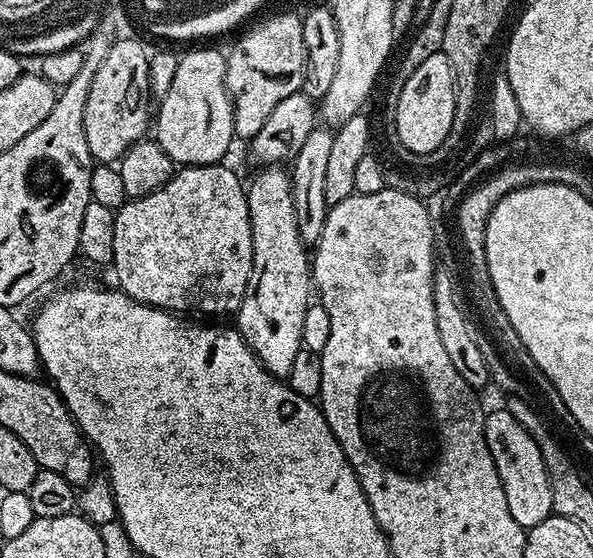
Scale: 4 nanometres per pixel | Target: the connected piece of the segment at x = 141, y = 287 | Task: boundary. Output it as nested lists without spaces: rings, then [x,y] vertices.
[[[191,164],[181,166],[174,171],[172,178],[159,190],[146,196],[126,199],[122,208],[115,212],[115,254],[111,265],[112,271],[117,271],[117,280],[120,291],[127,293],[139,302],[149,304],[153,308],[164,308],[166,312],[178,314],[193,314],[189,312],[206,312],[209,316],[225,316],[235,314],[239,310],[241,300],[245,297],[247,282],[251,278],[253,265],[253,227],[249,217],[249,197],[246,185],[232,172],[220,164]]]

